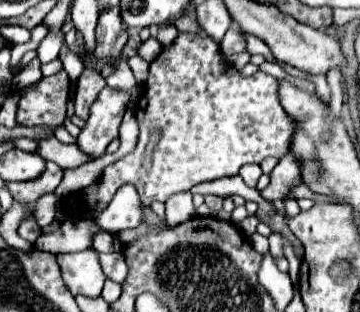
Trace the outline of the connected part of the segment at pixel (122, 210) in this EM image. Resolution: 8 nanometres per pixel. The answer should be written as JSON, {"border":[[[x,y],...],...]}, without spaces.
{"border":[[[122,185],[118,195],[114,195],[108,209],[96,219],[96,223],[108,233],[116,235],[122,229],[138,227],[144,221],[142,201],[132,185]]]}

